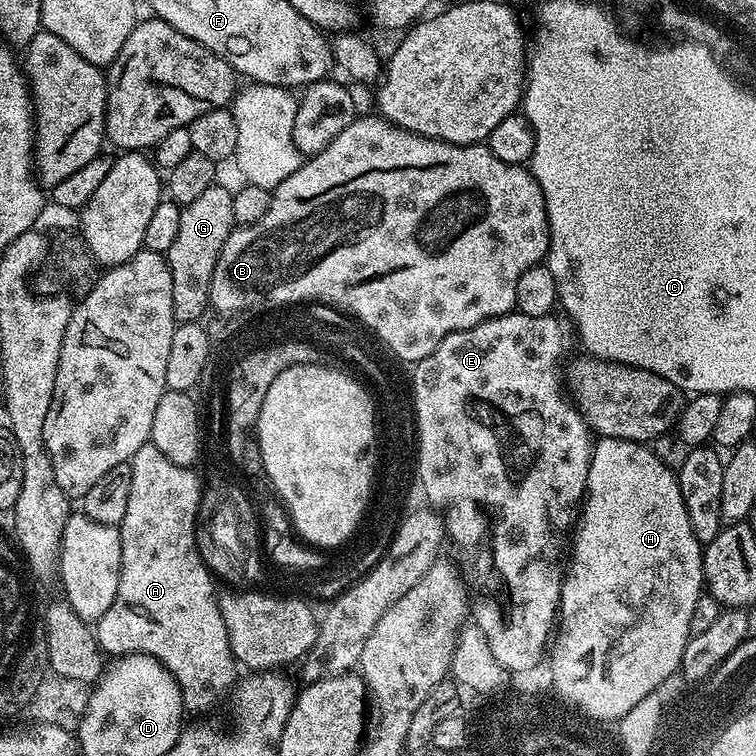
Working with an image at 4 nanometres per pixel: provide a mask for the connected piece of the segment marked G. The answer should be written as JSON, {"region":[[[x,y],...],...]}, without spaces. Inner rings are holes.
{"region":[[[214,182],[192,203],[181,207],[180,226],[166,259],[172,276],[172,297],[180,322],[197,317],[208,307],[208,286],[212,281],[214,266],[236,223],[233,218],[233,191]]]}

